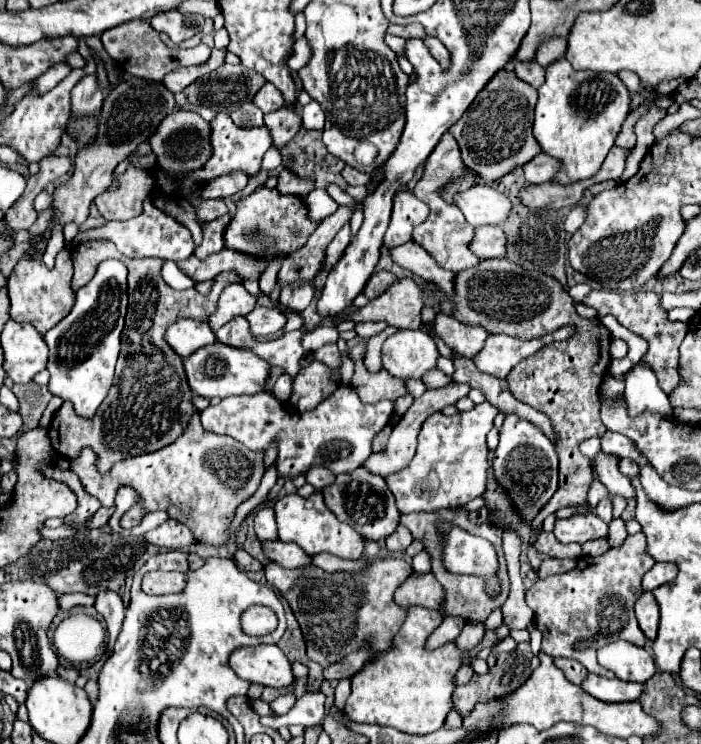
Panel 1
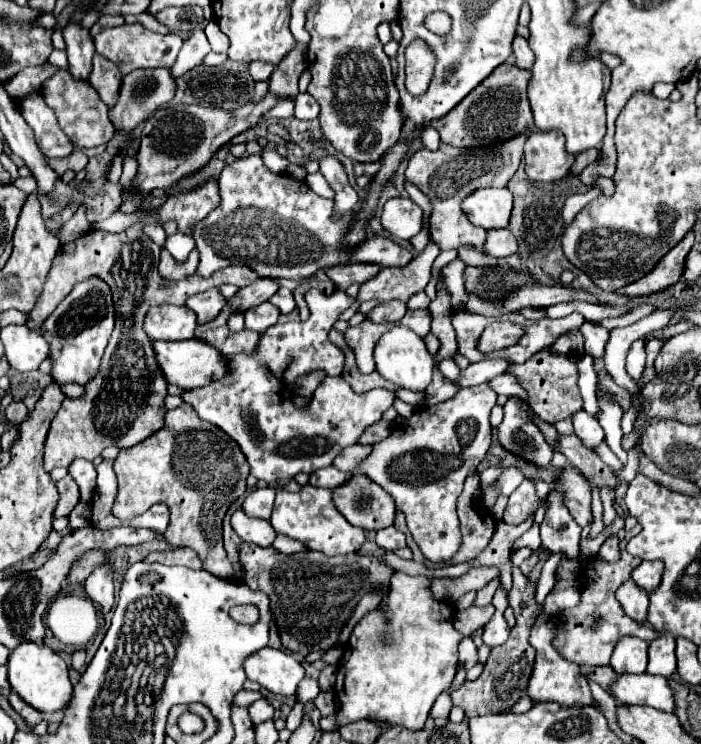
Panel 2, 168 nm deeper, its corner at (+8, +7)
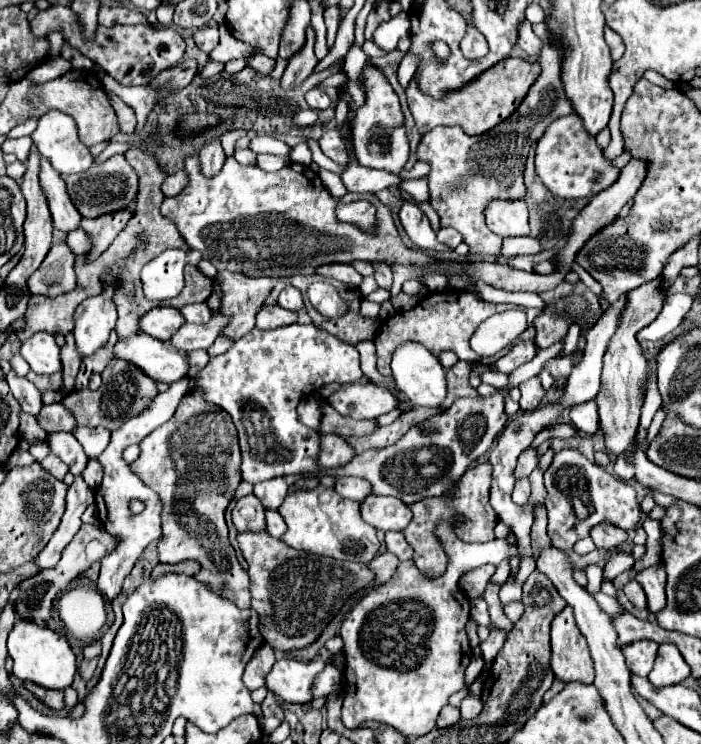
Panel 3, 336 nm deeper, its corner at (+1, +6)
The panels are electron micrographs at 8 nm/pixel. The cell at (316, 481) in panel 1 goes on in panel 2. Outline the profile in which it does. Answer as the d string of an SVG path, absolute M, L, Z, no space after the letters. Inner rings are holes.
M333 465L331 467L325 467L325 469L319 469L317 473L311 473L309 475L309 483L313 487L325 487L325 489L333 489L341 483L347 481L347 473L341 473L339 469L335 469Z

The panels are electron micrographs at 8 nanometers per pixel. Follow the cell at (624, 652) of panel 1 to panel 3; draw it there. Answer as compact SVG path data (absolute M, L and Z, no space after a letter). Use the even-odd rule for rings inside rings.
M640 640L640 642L632 642L632 644L624 646L622 650L624 650L624 656L626 656L626 666L630 668L632 674L638 674L638 676L650 674L652 664L656 660L656 652L658 652L656 642Z

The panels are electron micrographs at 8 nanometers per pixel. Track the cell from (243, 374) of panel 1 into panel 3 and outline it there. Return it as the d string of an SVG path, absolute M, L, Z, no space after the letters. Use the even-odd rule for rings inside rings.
M148 334L118 338L112 356L134 364L156 382L172 384L188 374L188 356L168 342L148 338Z

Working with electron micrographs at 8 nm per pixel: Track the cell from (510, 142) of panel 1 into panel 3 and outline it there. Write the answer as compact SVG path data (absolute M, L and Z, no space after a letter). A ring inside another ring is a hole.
M510 56L504 58L504 62L492 66L492 70L484 70L484 74L480 74L476 82L468 82L464 90L454 90L452 94L444 94L444 98L432 98L424 94L414 76L406 86L408 106L420 134L426 134L436 126L464 126L466 134L484 134L498 122L506 120L518 108L522 98L528 94L528 88L538 78L538 74L540 74L538 62L532 64L528 60Z

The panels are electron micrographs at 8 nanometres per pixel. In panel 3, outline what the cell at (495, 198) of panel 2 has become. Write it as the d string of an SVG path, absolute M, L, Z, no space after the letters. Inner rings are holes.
M494 200L486 208L486 224L502 238L528 236L528 206L524 200Z

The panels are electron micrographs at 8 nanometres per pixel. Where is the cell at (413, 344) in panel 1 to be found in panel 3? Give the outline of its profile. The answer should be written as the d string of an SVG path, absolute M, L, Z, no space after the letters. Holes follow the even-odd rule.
M408 342L402 344L392 358L392 372L398 388L408 396L408 400L414 406L426 406L426 408L438 408L446 398L446 374L440 364L440 360L424 350L422 344Z

